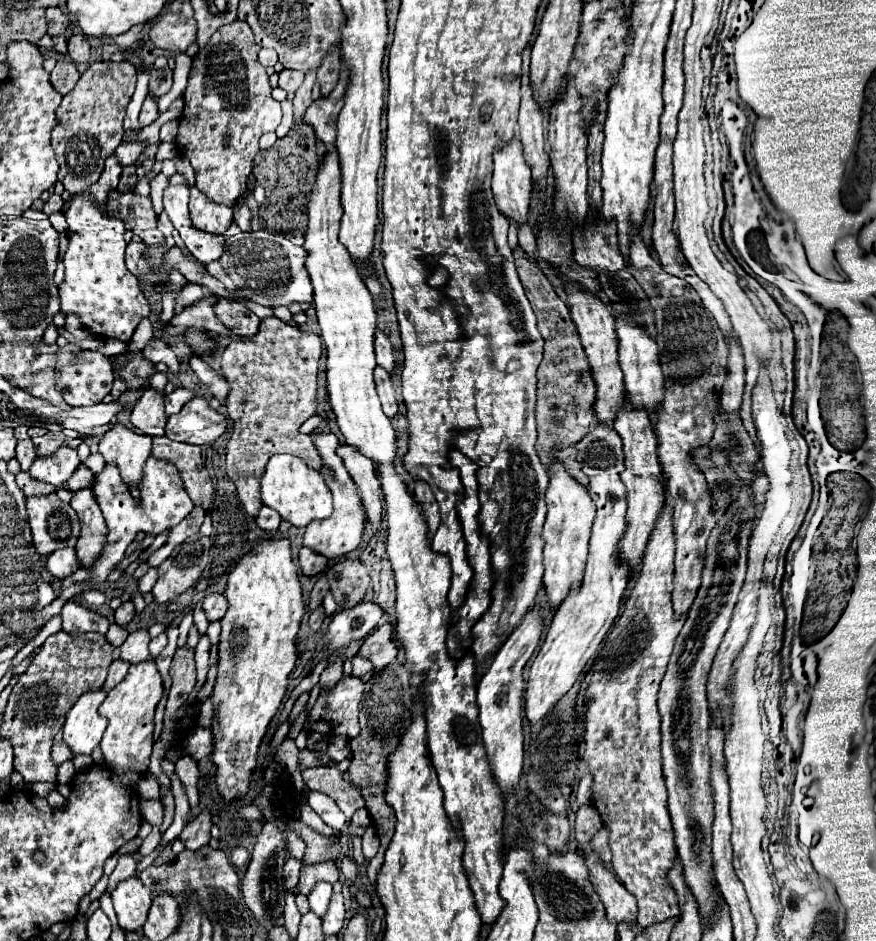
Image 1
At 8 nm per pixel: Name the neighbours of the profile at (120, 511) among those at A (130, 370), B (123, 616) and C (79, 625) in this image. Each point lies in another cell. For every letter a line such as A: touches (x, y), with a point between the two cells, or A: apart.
A: apart
B: apart
C: touches (64, 604)

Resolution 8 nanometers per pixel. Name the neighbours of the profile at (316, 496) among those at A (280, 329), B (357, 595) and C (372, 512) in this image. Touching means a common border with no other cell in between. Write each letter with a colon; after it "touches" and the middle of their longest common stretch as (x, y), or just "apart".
A: touches (275, 455)
B: apart
C: apart

